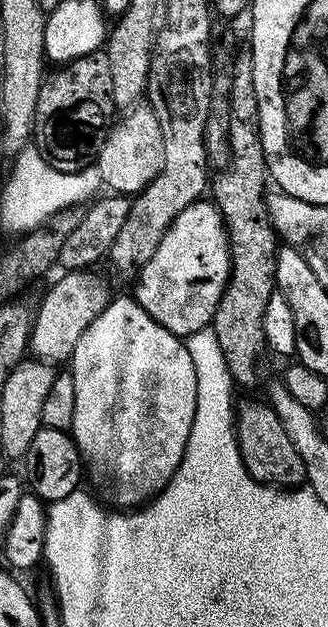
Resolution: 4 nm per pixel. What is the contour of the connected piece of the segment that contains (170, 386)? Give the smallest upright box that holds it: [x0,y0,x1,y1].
[70,296,198,507]

